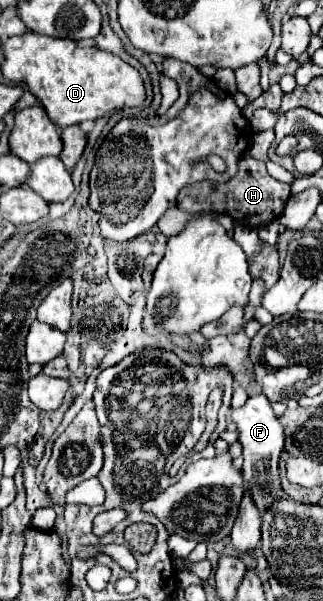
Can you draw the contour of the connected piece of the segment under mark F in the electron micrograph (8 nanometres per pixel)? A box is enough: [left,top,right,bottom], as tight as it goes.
[230,395,284,511]

